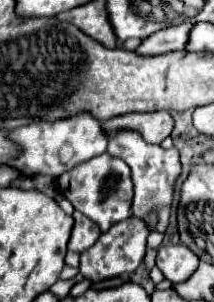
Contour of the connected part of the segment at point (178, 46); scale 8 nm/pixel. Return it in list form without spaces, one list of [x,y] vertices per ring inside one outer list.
[[[185,22],[179,26],[169,26],[149,38],[145,38],[141,42],[141,46],[137,48],[137,52],[155,56],[155,54],[165,54],[165,52],[173,52],[173,50],[185,50],[191,28],[193,28],[191,22]]]

